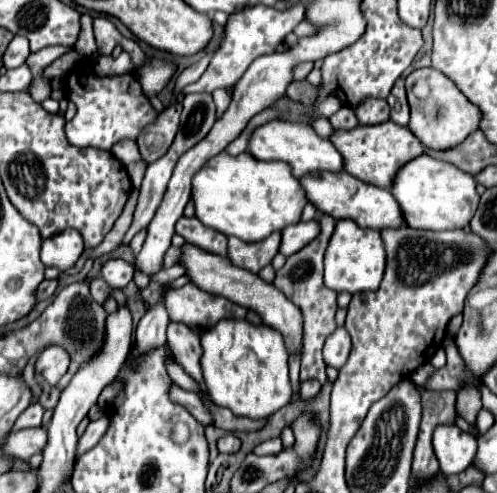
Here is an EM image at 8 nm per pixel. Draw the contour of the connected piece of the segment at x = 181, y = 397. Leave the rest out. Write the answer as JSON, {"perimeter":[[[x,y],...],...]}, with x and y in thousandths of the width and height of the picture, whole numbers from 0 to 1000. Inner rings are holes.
{"perimeter":[[[344,777],[344,785],[340,785],[340,805],[344,805],[348,817],[368,822],[368,826],[372,826],[404,862],[421,862],[421,858],[425,858],[425,846],[421,846],[416,830],[408,826],[404,809],[400,809],[392,797],[372,793],[372,789],[364,789],[360,781]]]}

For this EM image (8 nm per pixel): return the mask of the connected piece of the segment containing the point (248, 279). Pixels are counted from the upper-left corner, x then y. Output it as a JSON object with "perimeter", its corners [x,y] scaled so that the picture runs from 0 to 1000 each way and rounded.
{"perimeter":[[[372,493],[364,501],[360,533],[372,542],[372,558],[384,566],[384,574],[392,574],[400,586],[408,586],[416,594],[429,594],[429,598],[457,602],[461,611],[473,611],[473,615],[505,627],[505,631],[517,631],[529,643],[533,659],[541,659],[541,663],[569,675],[581,716],[606,712],[606,635],[545,574],[533,574],[521,558],[513,558],[505,550],[493,550],[493,546],[481,546],[481,542],[465,538],[465,529],[457,521],[421,513],[421,509],[412,509],[404,501],[392,501],[384,493]]]}

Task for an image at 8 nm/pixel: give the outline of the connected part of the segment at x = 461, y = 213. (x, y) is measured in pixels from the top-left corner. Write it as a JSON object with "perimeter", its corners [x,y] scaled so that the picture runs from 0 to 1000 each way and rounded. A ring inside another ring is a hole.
{"perimeter":[[[851,310],[847,318],[823,327],[803,347],[803,359],[795,359],[787,391],[807,416],[819,456],[827,456],[831,465],[911,469],[911,465],[940,465],[944,448],[960,428],[964,391],[956,387],[956,371],[960,367],[948,351],[932,351],[911,331]]]}

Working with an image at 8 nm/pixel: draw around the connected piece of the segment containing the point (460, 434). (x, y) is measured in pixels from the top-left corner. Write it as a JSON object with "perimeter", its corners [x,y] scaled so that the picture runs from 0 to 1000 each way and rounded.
{"perimeter":[[[879,862],[871,874],[871,915],[883,931],[887,959],[928,959],[948,943],[960,895],[948,878],[928,874],[920,862]]]}

